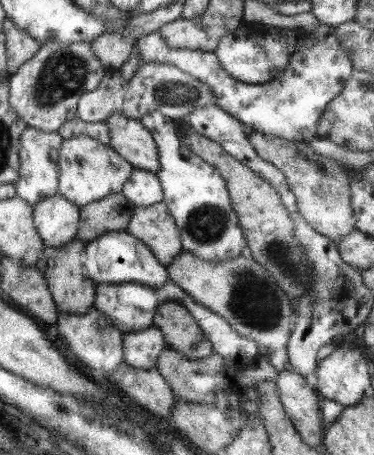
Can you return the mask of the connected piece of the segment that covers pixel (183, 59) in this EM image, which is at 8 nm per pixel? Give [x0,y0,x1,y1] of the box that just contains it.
[133,24,354,143]

